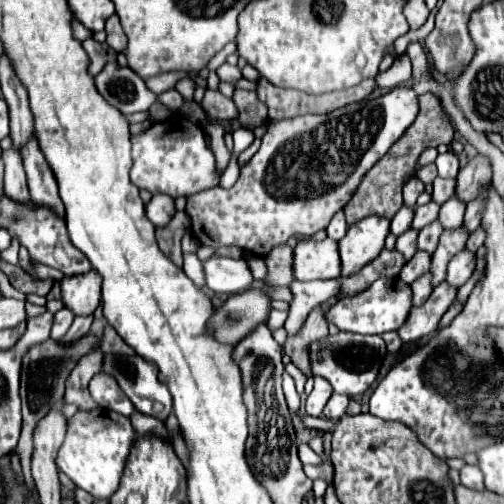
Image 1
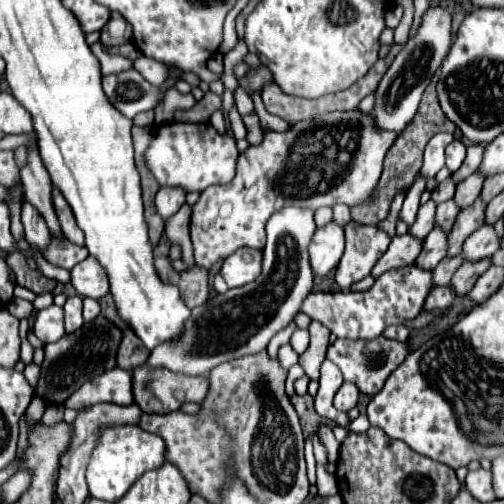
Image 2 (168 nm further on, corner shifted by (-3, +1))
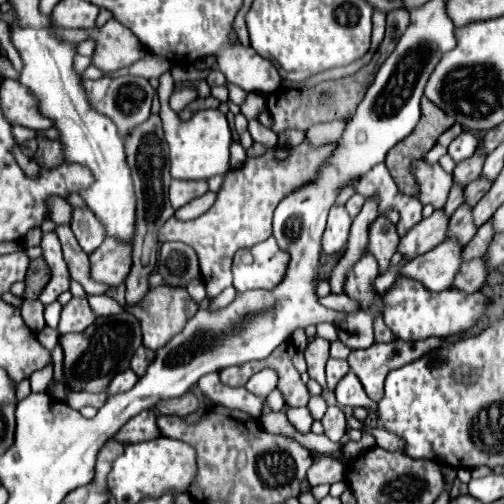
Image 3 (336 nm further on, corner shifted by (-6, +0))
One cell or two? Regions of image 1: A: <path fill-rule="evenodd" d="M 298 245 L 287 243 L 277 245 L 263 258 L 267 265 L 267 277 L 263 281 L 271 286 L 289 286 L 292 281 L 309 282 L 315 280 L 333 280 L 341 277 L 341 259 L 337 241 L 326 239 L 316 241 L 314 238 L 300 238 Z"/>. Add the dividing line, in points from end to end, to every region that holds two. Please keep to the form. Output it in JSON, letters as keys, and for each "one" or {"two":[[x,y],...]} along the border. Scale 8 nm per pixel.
{"A":{"two":[[293,245],[290,272],[295,279]]}}

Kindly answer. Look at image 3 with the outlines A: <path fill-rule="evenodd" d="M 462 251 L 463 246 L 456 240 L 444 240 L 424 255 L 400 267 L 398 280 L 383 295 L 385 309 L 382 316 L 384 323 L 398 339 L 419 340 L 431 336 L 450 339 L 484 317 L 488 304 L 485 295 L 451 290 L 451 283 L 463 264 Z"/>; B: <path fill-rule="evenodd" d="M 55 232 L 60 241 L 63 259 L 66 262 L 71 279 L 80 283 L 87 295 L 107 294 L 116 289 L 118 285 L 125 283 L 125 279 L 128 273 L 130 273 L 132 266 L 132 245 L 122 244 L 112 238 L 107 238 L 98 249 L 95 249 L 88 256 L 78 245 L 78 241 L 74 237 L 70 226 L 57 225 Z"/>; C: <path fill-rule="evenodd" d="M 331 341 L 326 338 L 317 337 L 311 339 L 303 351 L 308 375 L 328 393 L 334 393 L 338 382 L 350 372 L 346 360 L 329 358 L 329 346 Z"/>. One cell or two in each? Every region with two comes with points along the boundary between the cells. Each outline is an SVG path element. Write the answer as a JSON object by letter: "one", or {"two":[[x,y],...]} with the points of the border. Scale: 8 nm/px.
{"A":{"two":[[398,279],[400,277],[410,278],[432,292],[450,288]]},"B":{"two":[[89,256],[89,275],[96,282],[103,283],[110,291]]},"C":{"two":[[328,357],[324,366],[324,376],[326,379],[324,388]]}}

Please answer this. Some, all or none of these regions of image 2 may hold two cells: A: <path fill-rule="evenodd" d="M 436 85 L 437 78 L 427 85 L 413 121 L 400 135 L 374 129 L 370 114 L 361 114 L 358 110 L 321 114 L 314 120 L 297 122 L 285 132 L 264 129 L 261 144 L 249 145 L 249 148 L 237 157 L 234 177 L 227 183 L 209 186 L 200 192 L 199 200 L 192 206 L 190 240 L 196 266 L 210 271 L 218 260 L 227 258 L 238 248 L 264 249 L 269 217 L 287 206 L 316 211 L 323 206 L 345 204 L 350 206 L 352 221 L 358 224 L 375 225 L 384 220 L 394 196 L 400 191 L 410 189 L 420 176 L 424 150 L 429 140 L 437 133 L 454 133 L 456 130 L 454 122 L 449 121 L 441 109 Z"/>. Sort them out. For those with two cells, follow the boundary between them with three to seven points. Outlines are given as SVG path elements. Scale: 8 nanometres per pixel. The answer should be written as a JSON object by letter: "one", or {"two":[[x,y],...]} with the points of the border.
{"A":{"two":[[397,135],[384,156],[381,174],[371,201],[367,204],[350,207]]}}

